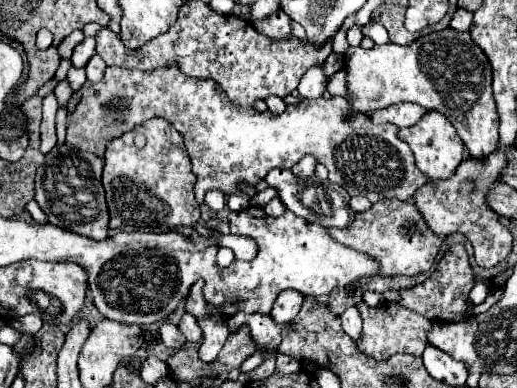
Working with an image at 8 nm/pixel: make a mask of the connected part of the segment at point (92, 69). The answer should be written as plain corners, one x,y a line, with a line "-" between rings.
93,55
93,57
89,59
87,67
85,67
85,71
87,71
87,79
89,79
91,83
97,83
97,81
103,77
105,69
107,69
105,61
103,61
99,55

